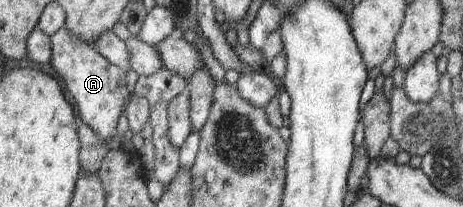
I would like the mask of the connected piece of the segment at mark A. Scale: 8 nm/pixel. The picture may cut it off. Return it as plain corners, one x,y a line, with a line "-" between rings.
65,27
50,35
50,42
50,64
75,99
80,115
78,121
85,122
101,139
117,136
117,119
121,117
131,95
127,90
126,73
103,57
91,43
73,35

